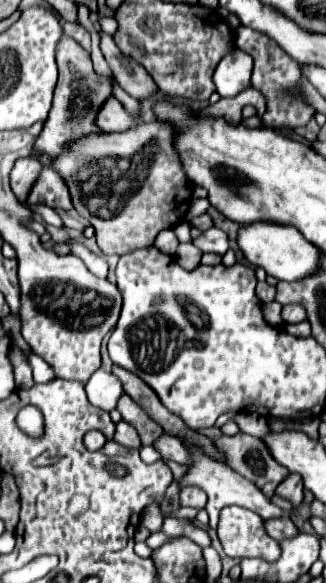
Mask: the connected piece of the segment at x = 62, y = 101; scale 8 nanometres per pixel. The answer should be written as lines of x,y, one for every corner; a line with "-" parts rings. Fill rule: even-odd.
64,35
64,39
58,43
58,49
56,49
56,61
60,69
60,79
54,89
54,103
44,123
44,129
34,143
34,153
48,155
50,159
58,159
70,143
80,141
82,137
88,137
90,133
100,135
102,129
96,125
98,111
114,95
114,79
106,75
98,75
94,71
90,53
82,45
78,45
74,39

